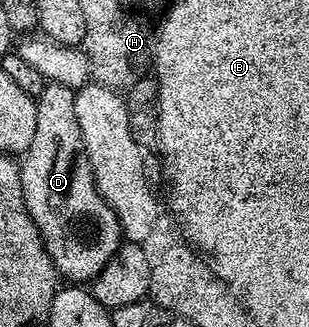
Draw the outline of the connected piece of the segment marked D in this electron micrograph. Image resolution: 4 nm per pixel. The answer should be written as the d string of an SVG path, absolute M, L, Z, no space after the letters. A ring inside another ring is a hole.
M45 83L40 95L35 97L36 125L30 146L22 153L20 181L24 191L24 201L30 218L38 226L52 264L61 277L68 282L91 282L106 266L122 243L122 229L112 207L96 188L96 176L92 173L92 161L84 151L84 135L78 126L78 114L74 114L76 92L61 84Z

